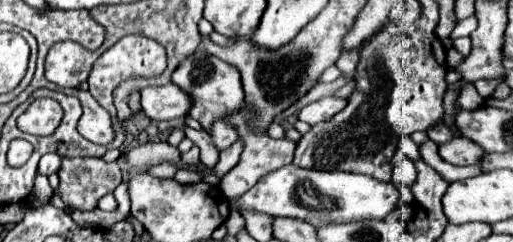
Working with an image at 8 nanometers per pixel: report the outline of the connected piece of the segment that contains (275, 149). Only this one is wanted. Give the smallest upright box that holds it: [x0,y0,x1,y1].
[219,107,295,199]

